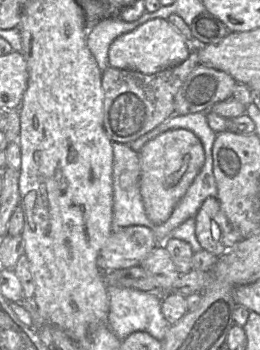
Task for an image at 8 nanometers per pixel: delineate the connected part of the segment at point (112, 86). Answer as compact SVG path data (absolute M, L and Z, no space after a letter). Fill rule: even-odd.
M197 52L179 65L156 74L117 69L108 66L102 73L103 126L112 142L129 144L174 115L174 100L189 74L199 65Z

